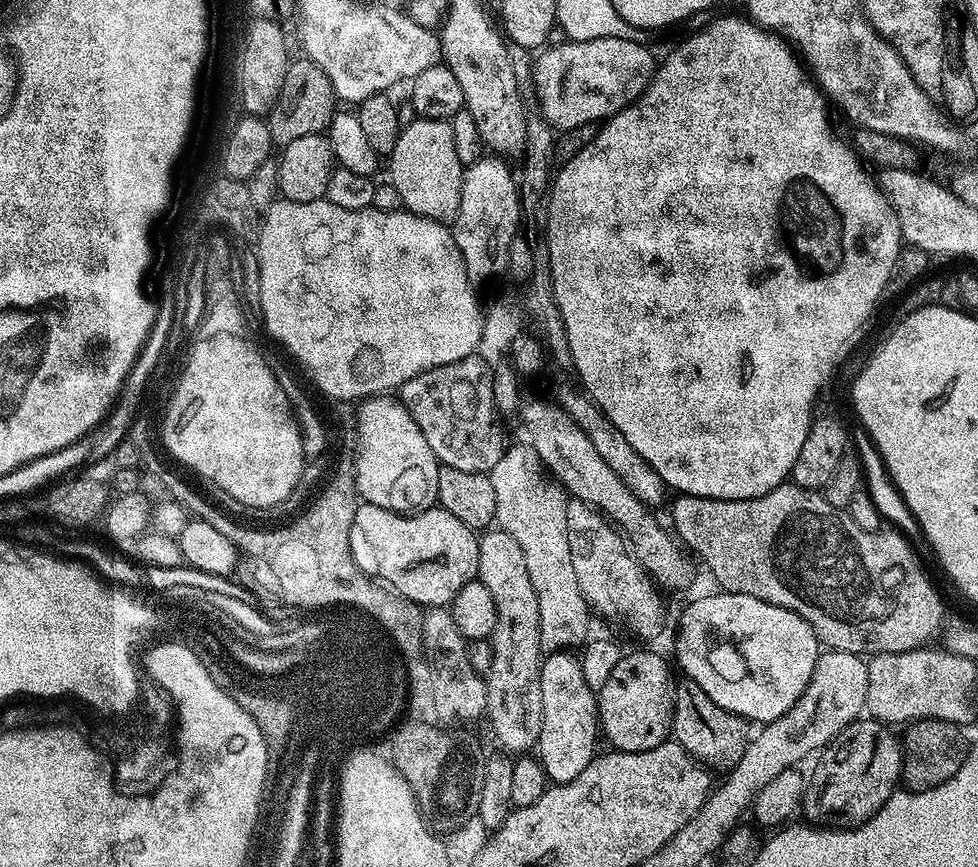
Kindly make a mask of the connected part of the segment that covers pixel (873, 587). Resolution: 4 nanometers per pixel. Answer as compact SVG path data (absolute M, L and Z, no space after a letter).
M791 482L779 484L774 490L753 500L708 500L704 496L683 494L677 495L675 498L676 501L674 501L675 499L671 501L671 504L673 503L673 525L671 524L671 527L674 529L675 535L685 545L692 544L693 550L704 559L705 566L712 571L713 578L720 583L717 585L726 592L750 594L762 598L767 604L790 609L811 626L817 640L825 649L833 652L854 652L856 656L871 658L878 652L909 652L915 648L923 648L931 641L928 639L935 632L937 635L941 631L942 621L945 619L944 604L940 601L940 596L936 593L931 578L924 573L919 558L912 553L913 545L899 531L871 532L870 530L862 530L848 517L847 511L830 506L830 502L826 502L826 498L819 491L803 488Z

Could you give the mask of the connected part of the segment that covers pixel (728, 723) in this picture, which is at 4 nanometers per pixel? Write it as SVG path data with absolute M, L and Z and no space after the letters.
M687 678L681 681L681 684L679 681L674 688L671 735L693 760L709 770L717 768L720 774L727 773L746 750L750 739L749 725L744 717L736 716L730 710L722 710L722 706L718 706L718 702L714 702L714 698L710 698L710 694L702 690L702 686Z

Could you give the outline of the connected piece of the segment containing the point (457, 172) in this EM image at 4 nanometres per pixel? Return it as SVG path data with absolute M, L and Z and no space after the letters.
M417 118L407 121L400 129L394 150L387 153L387 179L398 190L401 205L407 211L422 218L430 218L439 224L451 225L462 202L462 182L465 165L454 150L454 130L446 120Z

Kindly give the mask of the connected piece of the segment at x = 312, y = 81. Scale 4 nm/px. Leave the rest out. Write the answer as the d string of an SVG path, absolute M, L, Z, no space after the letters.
M307 58L293 59L288 65L277 104L266 117L273 145L283 146L294 142L297 138L321 135L332 121L337 108L338 97L332 90L330 78L323 73L322 68Z

